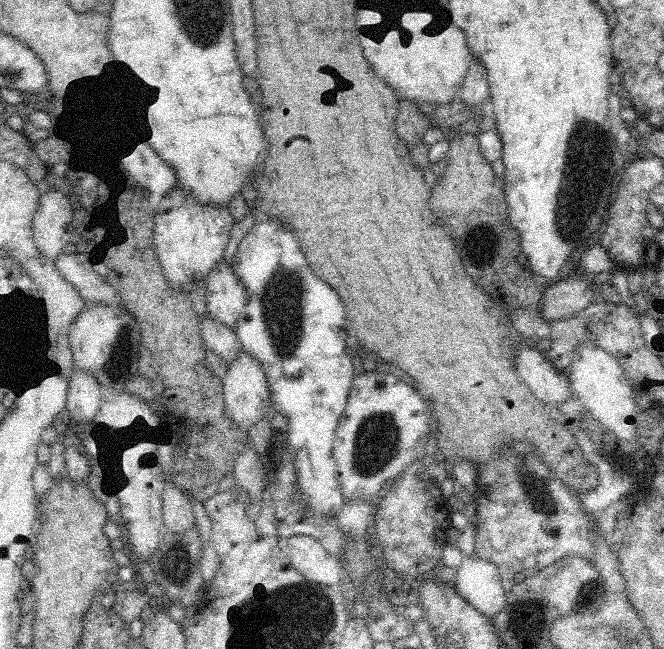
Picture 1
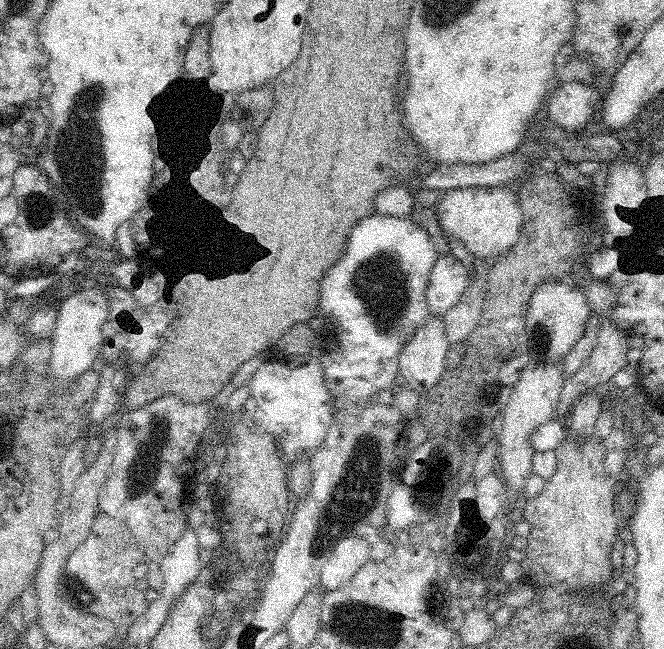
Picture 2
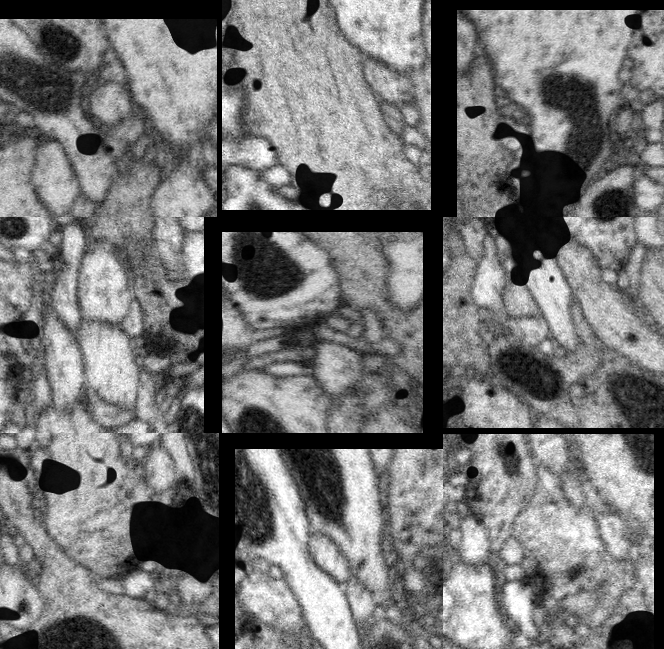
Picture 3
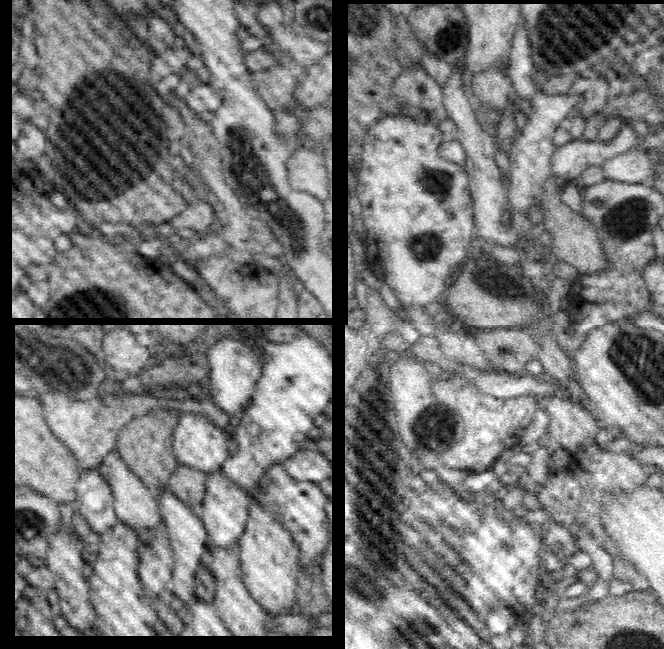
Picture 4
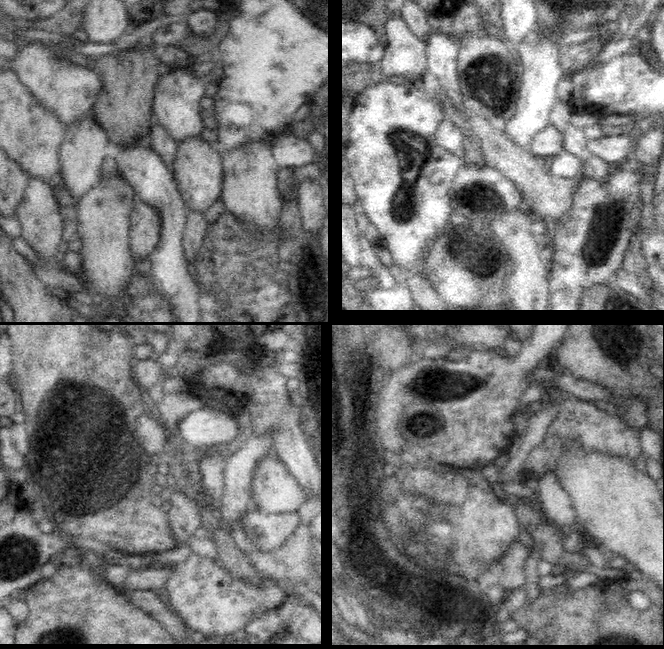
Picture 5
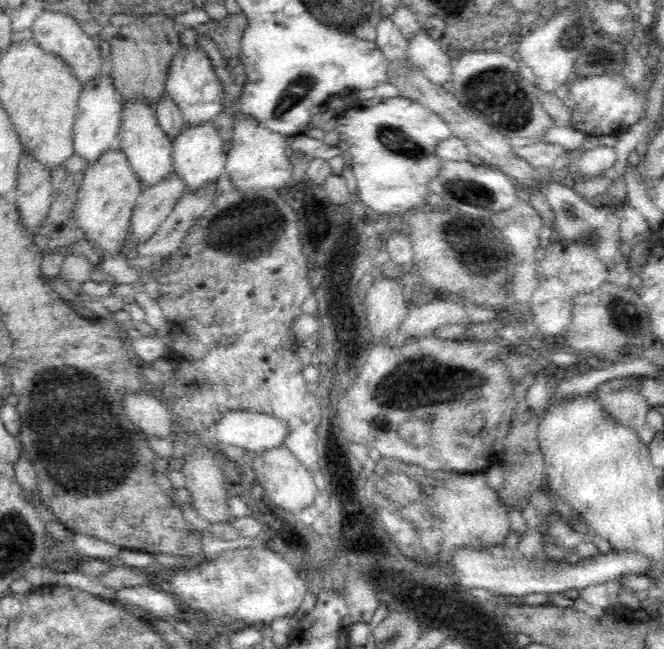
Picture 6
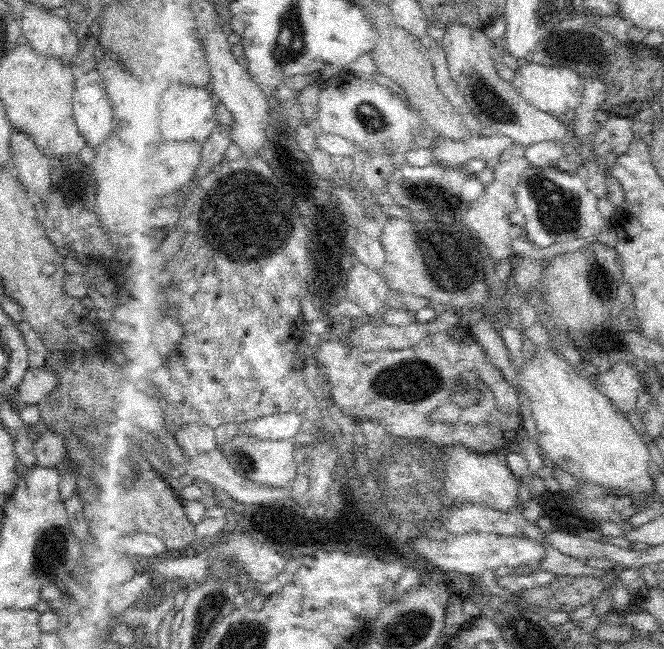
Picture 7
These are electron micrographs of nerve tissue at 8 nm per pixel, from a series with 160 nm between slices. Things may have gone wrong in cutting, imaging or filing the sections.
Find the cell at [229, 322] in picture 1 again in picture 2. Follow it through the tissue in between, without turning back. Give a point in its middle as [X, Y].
[449, 280]

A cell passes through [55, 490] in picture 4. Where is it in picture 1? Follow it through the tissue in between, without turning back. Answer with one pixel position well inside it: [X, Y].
[2, 202]

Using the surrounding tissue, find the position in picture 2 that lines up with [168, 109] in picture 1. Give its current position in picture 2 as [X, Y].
[492, 117]

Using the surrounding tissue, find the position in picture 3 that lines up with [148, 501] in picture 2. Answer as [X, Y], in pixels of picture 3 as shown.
[506, 505]

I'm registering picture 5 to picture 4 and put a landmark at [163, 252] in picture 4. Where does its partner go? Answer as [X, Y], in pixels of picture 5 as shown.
[140, 578]

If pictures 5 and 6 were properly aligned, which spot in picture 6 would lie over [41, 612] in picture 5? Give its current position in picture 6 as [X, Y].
[32, 616]

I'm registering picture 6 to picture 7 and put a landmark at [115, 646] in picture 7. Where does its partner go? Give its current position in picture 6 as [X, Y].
[91, 648]

